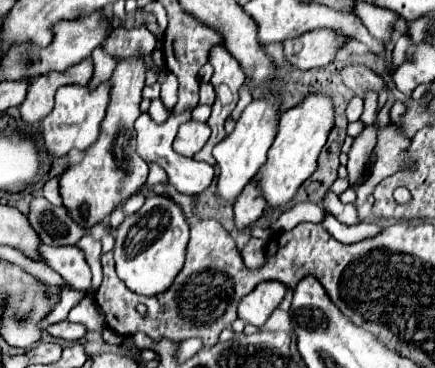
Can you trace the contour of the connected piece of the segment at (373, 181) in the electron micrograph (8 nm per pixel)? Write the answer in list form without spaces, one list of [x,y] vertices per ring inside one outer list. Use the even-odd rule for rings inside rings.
[[[389,125],[378,131],[377,143],[371,154],[371,174],[367,178],[367,186],[357,186],[357,208],[367,200],[381,180],[407,164],[408,148],[409,138],[405,138],[396,126]]]

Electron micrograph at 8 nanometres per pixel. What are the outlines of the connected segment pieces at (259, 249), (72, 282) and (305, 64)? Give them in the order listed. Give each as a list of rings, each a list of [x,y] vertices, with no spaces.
[[[253,238],[241,252],[245,266],[249,266],[251,270],[261,268],[265,264],[265,242],[259,238]]]
[[[41,246],[39,248],[41,256],[45,262],[61,274],[69,286],[75,286],[79,290],[89,290],[91,288],[91,270],[85,260],[85,252],[77,246],[67,246],[67,248],[53,248],[53,246]]]
[[[309,30],[299,38],[285,40],[285,58],[301,70],[321,68],[335,58],[335,52],[347,40],[347,36],[339,36],[335,30]]]

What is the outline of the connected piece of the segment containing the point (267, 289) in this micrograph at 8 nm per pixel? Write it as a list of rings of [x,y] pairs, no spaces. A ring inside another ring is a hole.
[[[259,282],[257,288],[239,302],[239,318],[261,328],[271,312],[281,304],[285,290],[287,288],[281,282]]]

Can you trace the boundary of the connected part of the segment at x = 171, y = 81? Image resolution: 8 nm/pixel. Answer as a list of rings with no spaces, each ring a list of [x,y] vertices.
[[[161,70],[157,82],[161,84],[161,100],[171,110],[171,106],[175,106],[178,100],[178,80],[169,70]]]

